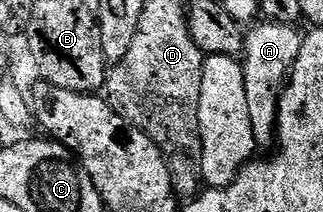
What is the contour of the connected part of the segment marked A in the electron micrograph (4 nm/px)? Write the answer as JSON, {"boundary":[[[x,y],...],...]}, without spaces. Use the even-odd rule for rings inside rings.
{"boundary":[[[268,20],[258,21],[252,29],[245,35],[243,55],[247,110],[251,112],[251,130],[258,147],[265,148],[269,145],[272,147],[276,143],[281,96],[285,93],[286,85],[292,75],[293,65],[299,60],[303,34],[297,26],[288,26]]]}

